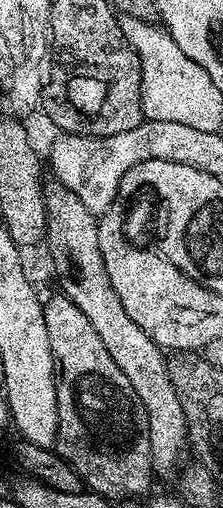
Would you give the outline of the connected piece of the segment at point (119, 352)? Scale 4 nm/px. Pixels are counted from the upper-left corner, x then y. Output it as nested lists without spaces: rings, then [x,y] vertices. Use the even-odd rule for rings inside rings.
[[[56,178],[44,181],[43,202],[47,214],[44,243],[49,244],[49,256],[59,278],[58,289],[85,314],[119,370],[130,379],[148,416],[153,473],[160,481],[165,480],[176,473],[179,456],[188,441],[186,416],[174,388],[168,361],[165,362],[166,355],[141,327],[136,326],[123,304],[117,306],[119,310],[103,304],[103,296],[107,294],[103,294],[101,278],[106,270],[99,250],[98,217],[95,213],[87,210],[87,206],[83,206],[83,202],[79,202],[79,198],[75,198],[75,194],[71,194],[71,190],[67,190],[67,186]]]

